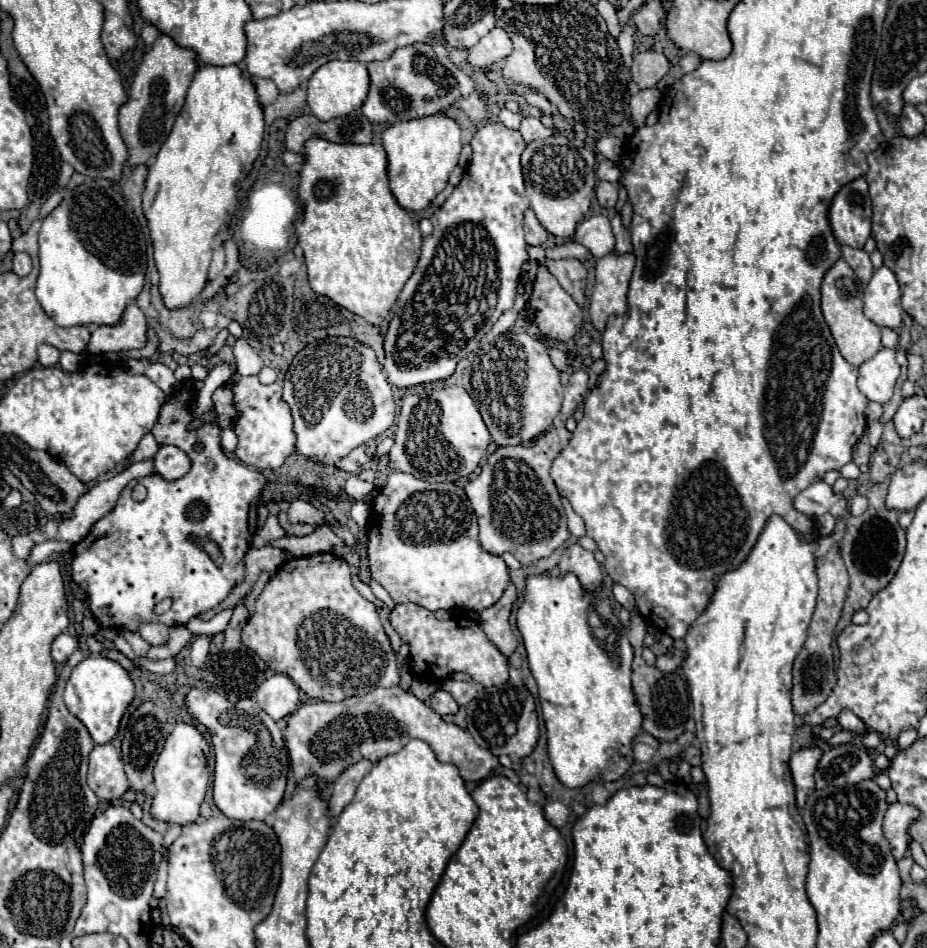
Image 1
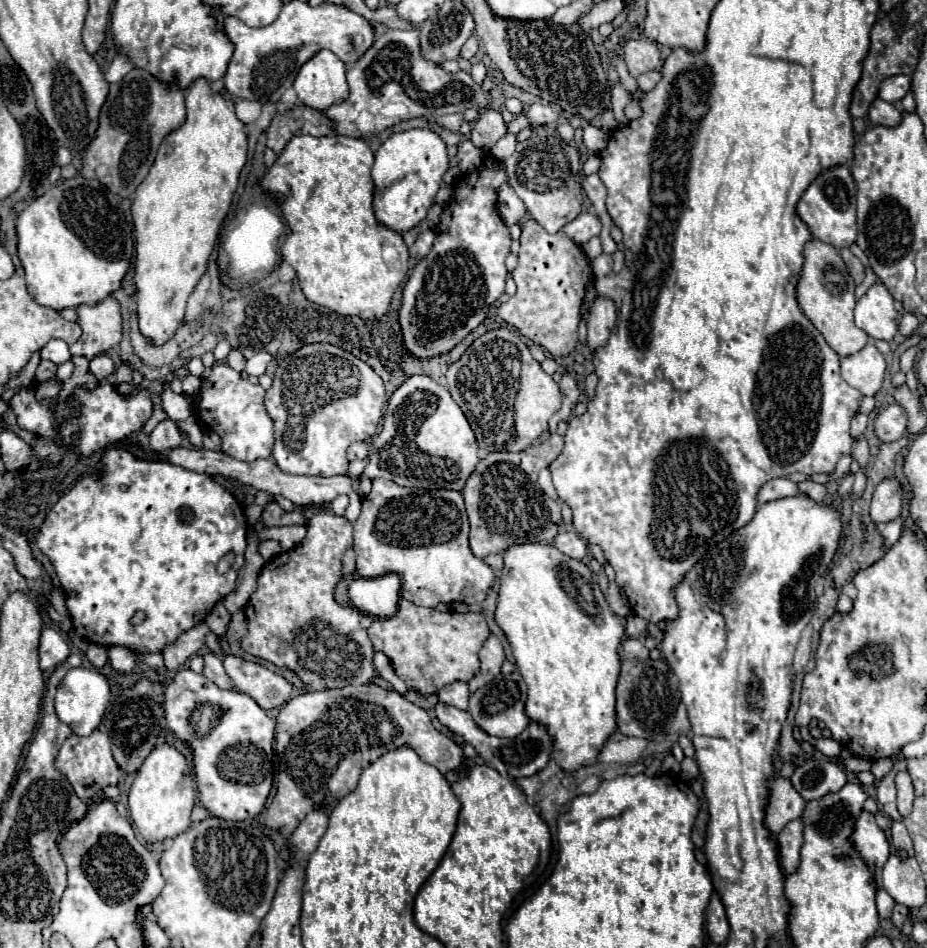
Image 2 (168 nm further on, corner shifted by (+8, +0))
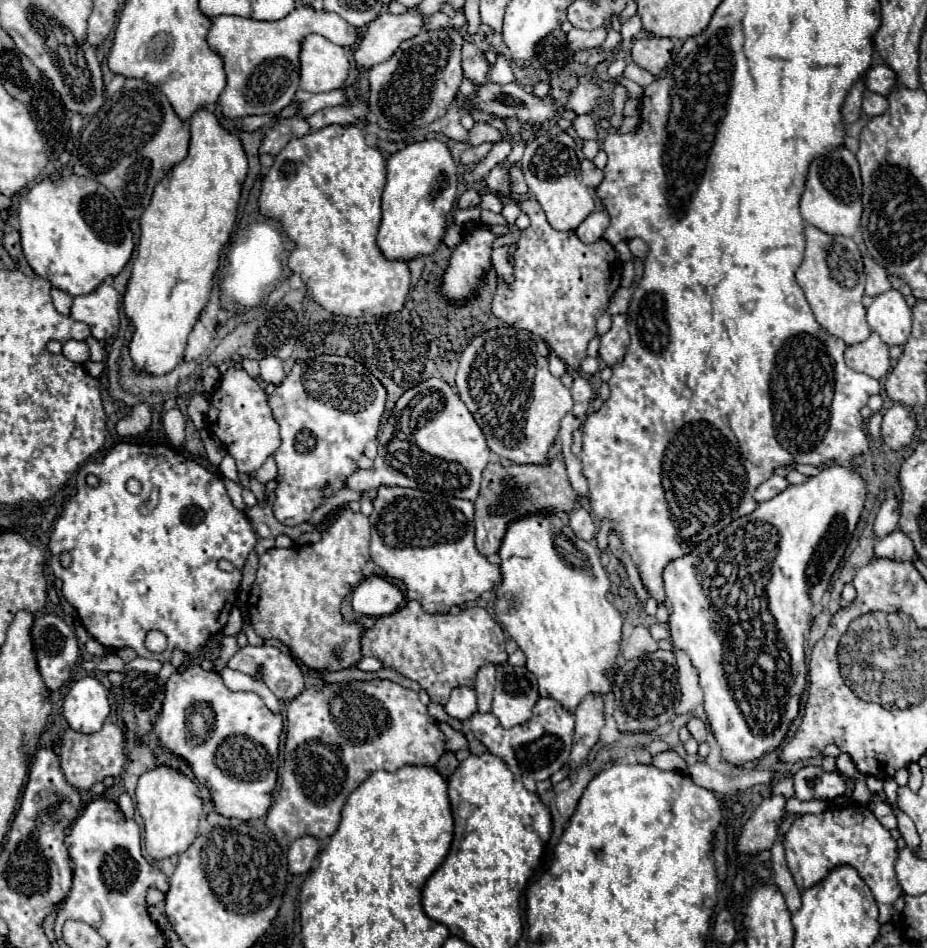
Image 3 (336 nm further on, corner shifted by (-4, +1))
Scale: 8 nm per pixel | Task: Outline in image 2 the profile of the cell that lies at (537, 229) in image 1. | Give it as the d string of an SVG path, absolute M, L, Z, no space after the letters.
M503 184L501 190L499 190L499 212L501 212L501 218L505 220L507 226L515 226L515 224L521 224L525 218L527 218L527 210L523 206L523 202L517 198L517 194L511 190L509 184Z

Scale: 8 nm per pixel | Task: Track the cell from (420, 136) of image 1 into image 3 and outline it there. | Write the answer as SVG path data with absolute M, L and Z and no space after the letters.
M437 139L411 143L393 153L387 161L387 185L383 189L381 209L383 221L377 233L377 247L389 261L411 261L431 255L443 235L447 217L457 199L457 169L455 161Z

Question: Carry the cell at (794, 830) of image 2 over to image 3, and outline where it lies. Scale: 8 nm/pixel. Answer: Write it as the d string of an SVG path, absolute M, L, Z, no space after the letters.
M847 805L841 809L827 809L819 815L801 815L787 831L787 867L799 891L805 891L823 881L833 869L849 865L857 869L859 877L871 889L879 907L879 923L889 923L893 903L901 895L901 885L895 875L897 843L891 833L875 819L869 807Z

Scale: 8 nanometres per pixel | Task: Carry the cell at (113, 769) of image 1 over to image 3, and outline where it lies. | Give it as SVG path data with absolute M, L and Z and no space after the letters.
M105 723L101 731L91 735L67 729L63 733L63 745L61 745L61 769L67 783L71 783L79 791L89 791L91 785L101 783L107 775L119 777L127 763L123 749L125 749L125 733L115 723Z

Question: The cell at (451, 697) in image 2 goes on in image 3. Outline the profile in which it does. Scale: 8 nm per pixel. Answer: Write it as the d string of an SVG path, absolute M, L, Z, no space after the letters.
M457 687L453 689L447 705L445 705L445 711L459 719L459 721L467 721L475 711L477 711L477 705L475 705L475 691L473 689L467 689L467 687Z

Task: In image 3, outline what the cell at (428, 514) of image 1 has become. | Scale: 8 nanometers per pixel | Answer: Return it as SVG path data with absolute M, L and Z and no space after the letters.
M379 487L373 499L371 513L371 559L391 579L405 585L405 597L415 599L427 613L449 613L453 605L475 601L481 593L491 591L501 581L501 571L491 565L475 549L475 525L473 525L473 503L457 497L429 495L419 489L405 487Z

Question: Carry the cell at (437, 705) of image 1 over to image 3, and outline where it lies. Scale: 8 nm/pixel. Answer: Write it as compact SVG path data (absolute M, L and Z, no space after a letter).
M539 697L539 701L533 705L531 719L525 721L523 725L515 725L511 729L503 729L499 719L493 713L485 713L485 715L475 713L469 719L469 727L471 727L473 735L493 755L501 757L517 777L535 775L535 781L549 779L555 771L559 771L567 763L571 745L573 745L573 725L575 725L573 713L567 711L559 701L555 701L551 697Z

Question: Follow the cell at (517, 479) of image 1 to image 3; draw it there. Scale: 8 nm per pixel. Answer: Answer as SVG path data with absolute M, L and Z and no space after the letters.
M559 453L549 465L515 465L515 463L493 463L487 465L483 471L481 491L475 501L475 545L477 551L483 557L489 557L499 551L499 541L503 539L503 533L507 529L507 521L513 521L519 517L519 513L531 513L531 509L555 509L555 511L571 511L575 507L577 493L573 491L567 471L565 471L565 459Z

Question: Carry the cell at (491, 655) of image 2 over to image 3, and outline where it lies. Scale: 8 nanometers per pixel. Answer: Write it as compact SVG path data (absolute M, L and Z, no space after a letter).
M485 665L479 669L475 679L475 693L477 693L477 709L479 713L489 713L495 689L495 665Z

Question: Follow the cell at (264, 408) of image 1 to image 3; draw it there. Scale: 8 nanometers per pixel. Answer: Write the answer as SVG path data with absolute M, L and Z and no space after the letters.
M229 369L221 385L211 393L211 405L207 411L207 429L225 445L227 453L235 459L239 473L257 471L263 461L279 447L279 425L271 417L267 405L267 393L255 383L247 371Z

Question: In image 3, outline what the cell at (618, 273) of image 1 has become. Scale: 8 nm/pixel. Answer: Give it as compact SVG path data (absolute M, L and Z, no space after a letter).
M615 315L611 329L601 337L599 357L609 367L623 361L629 347L629 333L627 333L627 319L625 315Z

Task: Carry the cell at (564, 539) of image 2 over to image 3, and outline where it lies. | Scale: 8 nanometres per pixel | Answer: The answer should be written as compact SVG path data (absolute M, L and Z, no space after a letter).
M575 509L571 513L571 519L569 519L569 525L571 529L575 531L577 537L583 537L585 541L591 541L597 533L597 527L595 527L595 517L587 511L587 509Z

